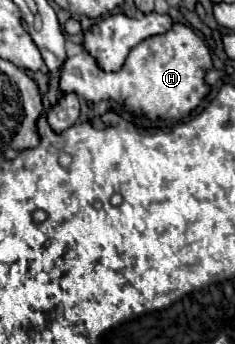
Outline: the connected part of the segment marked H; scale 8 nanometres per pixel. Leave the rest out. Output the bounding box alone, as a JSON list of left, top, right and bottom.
[61,24,213,120]

